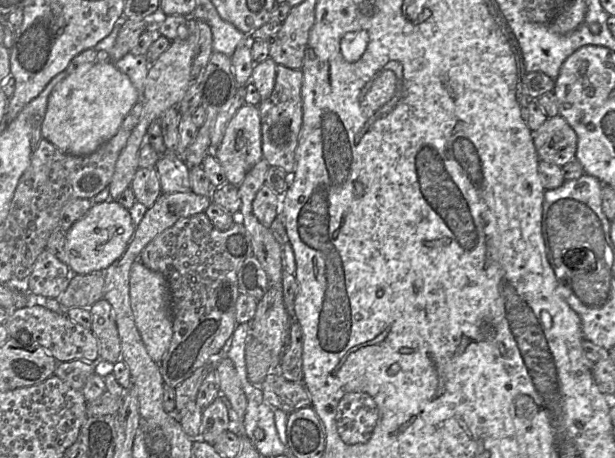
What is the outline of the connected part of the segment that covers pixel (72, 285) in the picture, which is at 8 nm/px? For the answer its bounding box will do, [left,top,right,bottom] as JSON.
[55,271,105,309]

